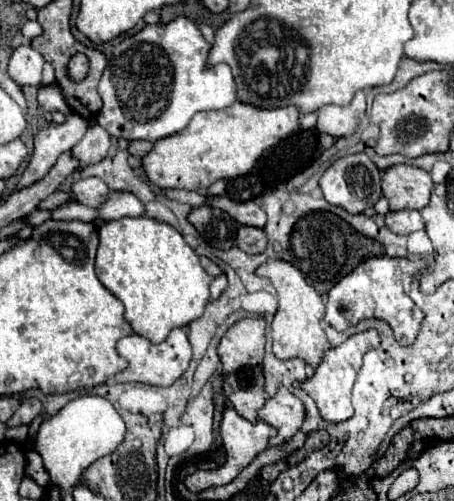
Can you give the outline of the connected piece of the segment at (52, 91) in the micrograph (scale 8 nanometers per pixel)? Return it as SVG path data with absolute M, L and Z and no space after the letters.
M40 87L40 91L38 91L38 103L46 111L50 111L50 113L52 111L60 111L64 115L70 113L70 107L66 105L66 101L64 101L64 97L62 97L62 93L60 93L58 87L46 87L46 89Z

